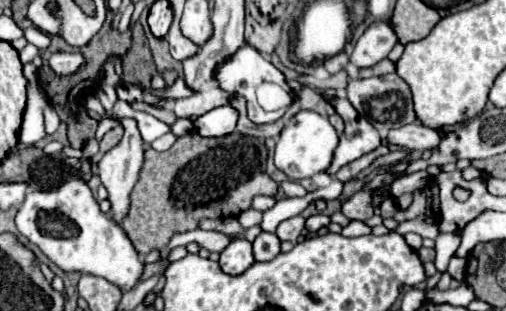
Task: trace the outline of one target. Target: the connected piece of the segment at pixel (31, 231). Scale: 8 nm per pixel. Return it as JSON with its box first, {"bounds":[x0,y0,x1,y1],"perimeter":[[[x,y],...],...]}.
{"bounds":[16,172,144,290],"perimeter":[[[76,172],[56,190],[30,190],[16,214],[16,228],[66,272],[76,270],[102,276],[120,290],[130,290],[142,280],[144,264],[132,242],[122,232],[122,228],[112,222],[110,216],[102,214],[88,184],[84,184]]]}

